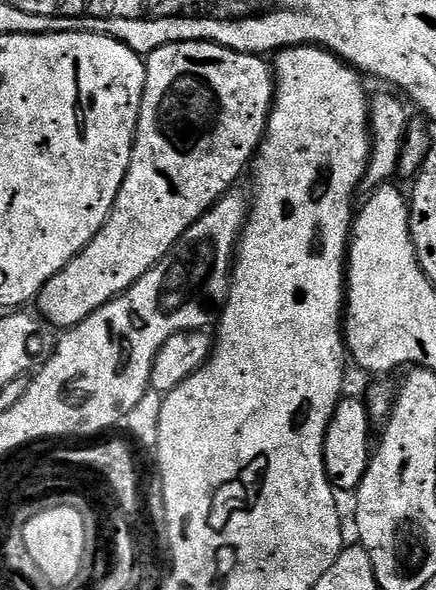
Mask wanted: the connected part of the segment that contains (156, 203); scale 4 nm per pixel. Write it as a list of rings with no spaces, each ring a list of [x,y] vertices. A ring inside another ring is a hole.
[[[202,41],[169,43],[145,56],[146,88],[140,105],[138,128],[134,134],[134,148],[128,165],[128,173],[120,185],[120,193],[112,205],[110,216],[104,221],[100,233],[96,233],[96,237],[92,237],[90,244],[79,255],[72,257],[72,261],[68,261],[68,265],[64,265],[64,269],[60,269],[60,273],[56,273],[56,277],[52,277],[52,281],[48,281],[38,294],[37,314],[45,319],[51,327],[69,329],[80,325],[80,321],[92,317],[92,313],[96,313],[96,309],[108,305],[116,297],[125,293],[129,287],[136,285],[136,281],[140,281],[140,277],[144,277],[144,273],[148,273],[157,263],[162,262],[162,258],[178,244],[182,234],[237,184],[234,182],[241,177],[245,167],[247,170],[251,166],[254,156],[258,153],[259,145],[266,138],[266,123],[270,119],[270,108],[274,106],[274,73],[271,64],[267,60],[265,63],[264,60],[262,55],[249,55],[243,51],[233,51],[222,47],[218,43],[204,43]]]

